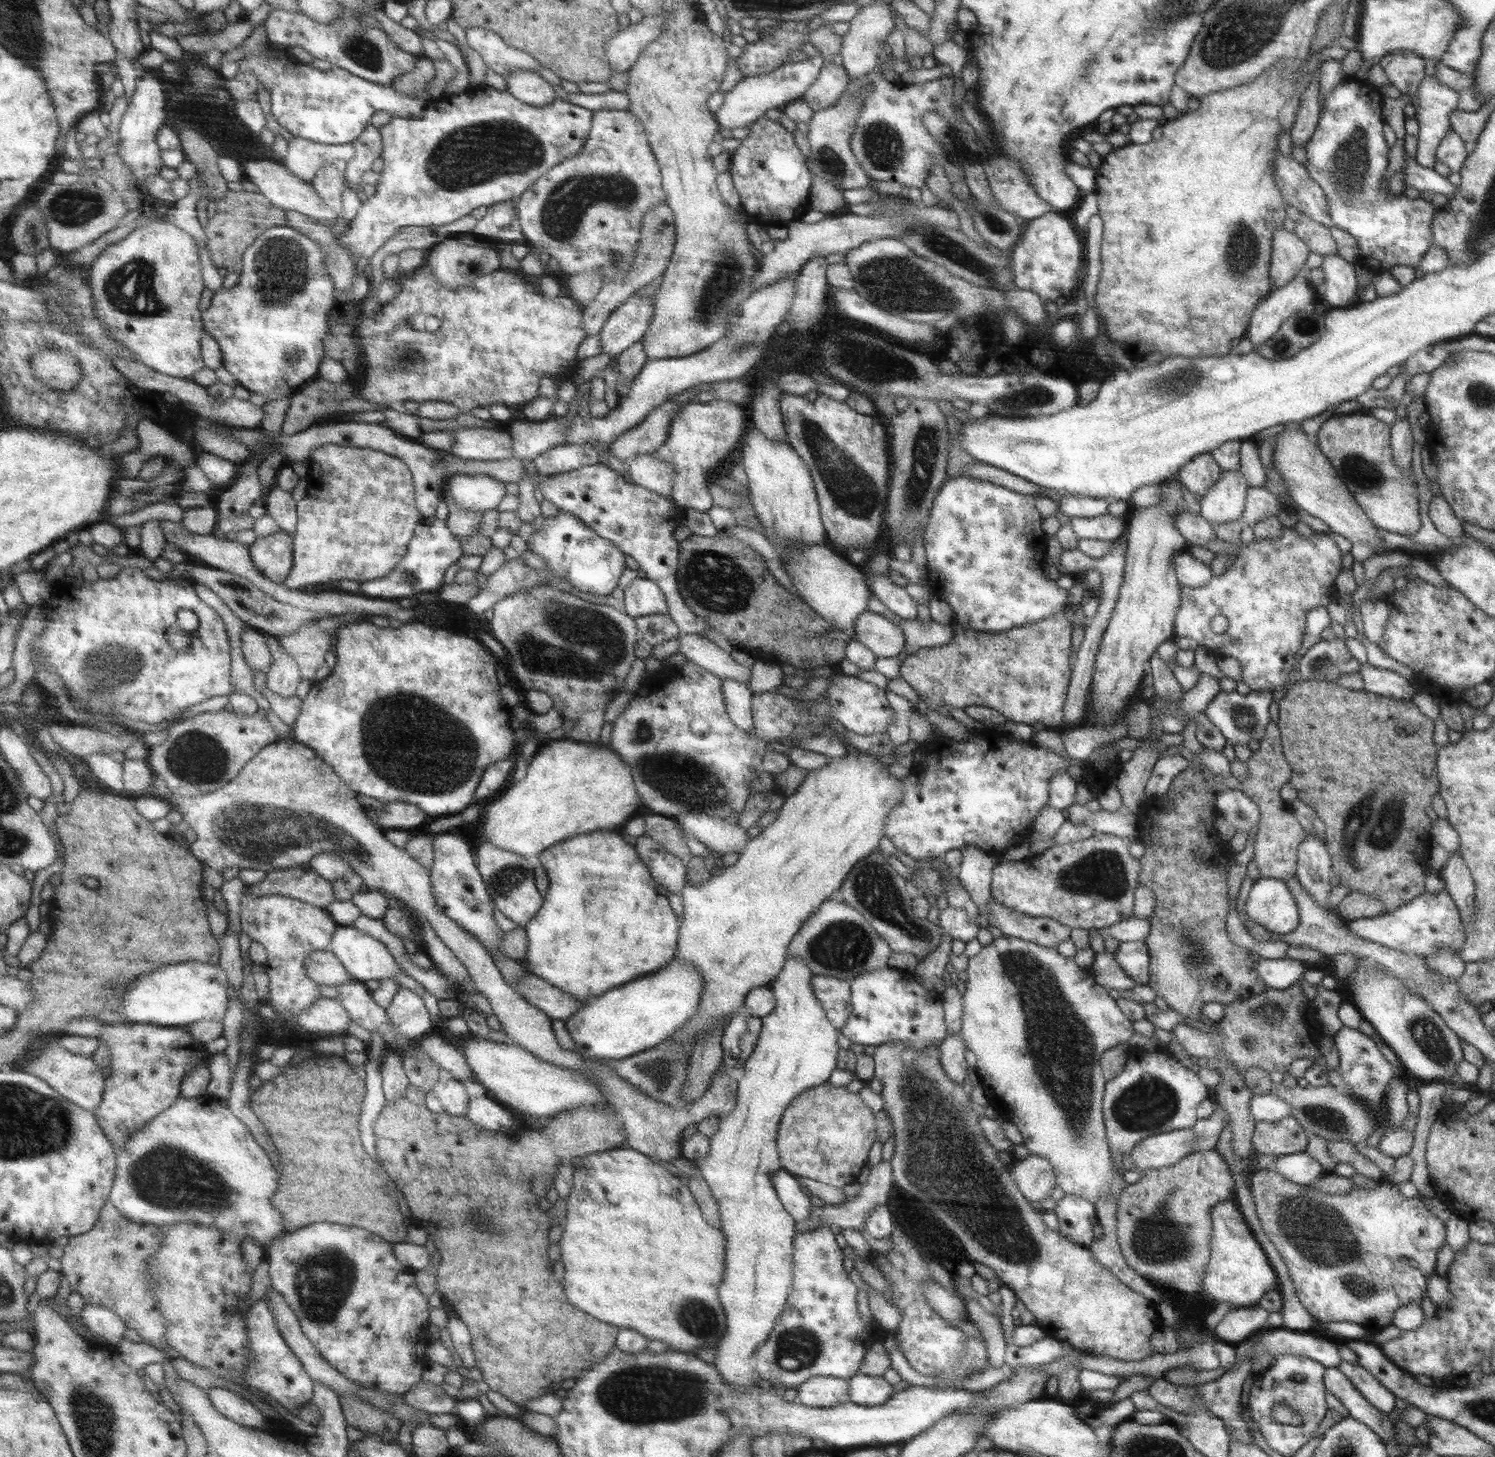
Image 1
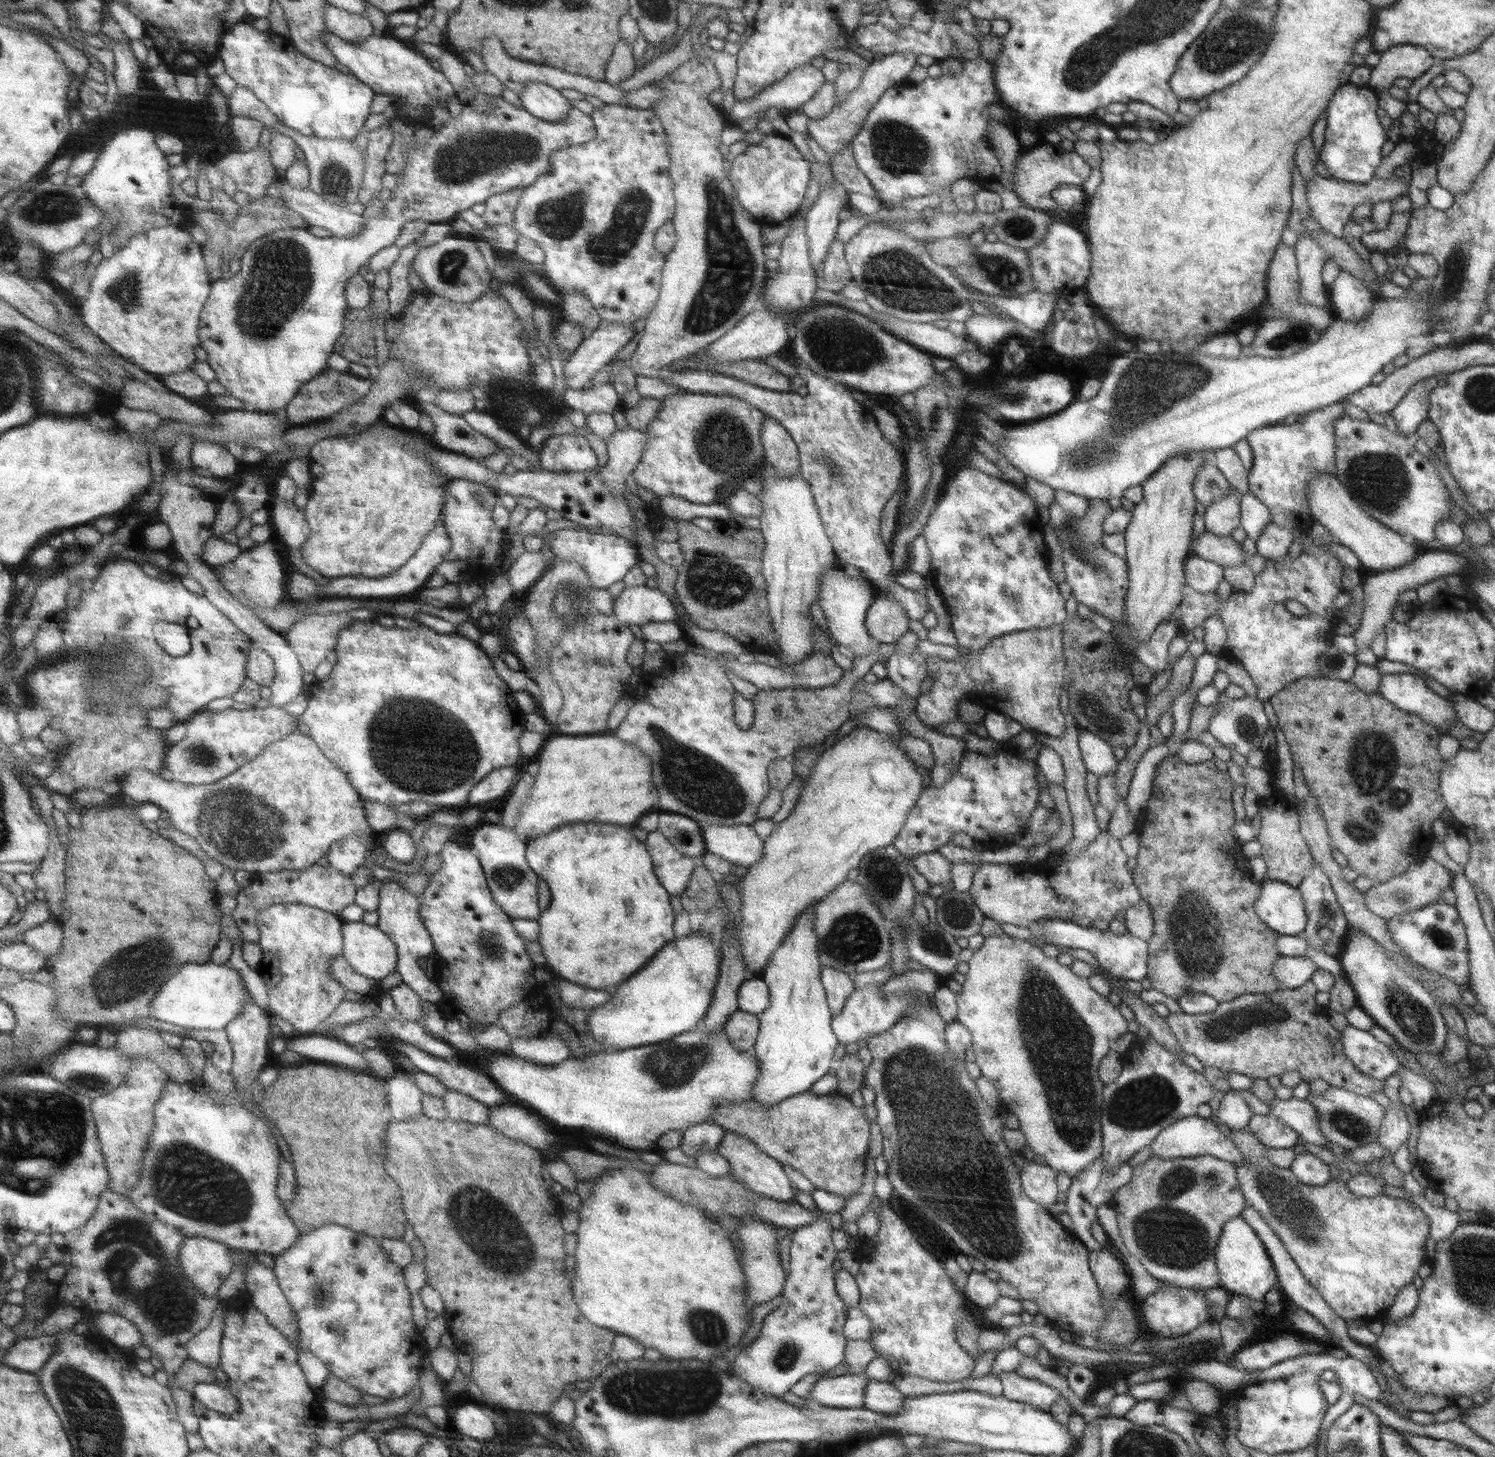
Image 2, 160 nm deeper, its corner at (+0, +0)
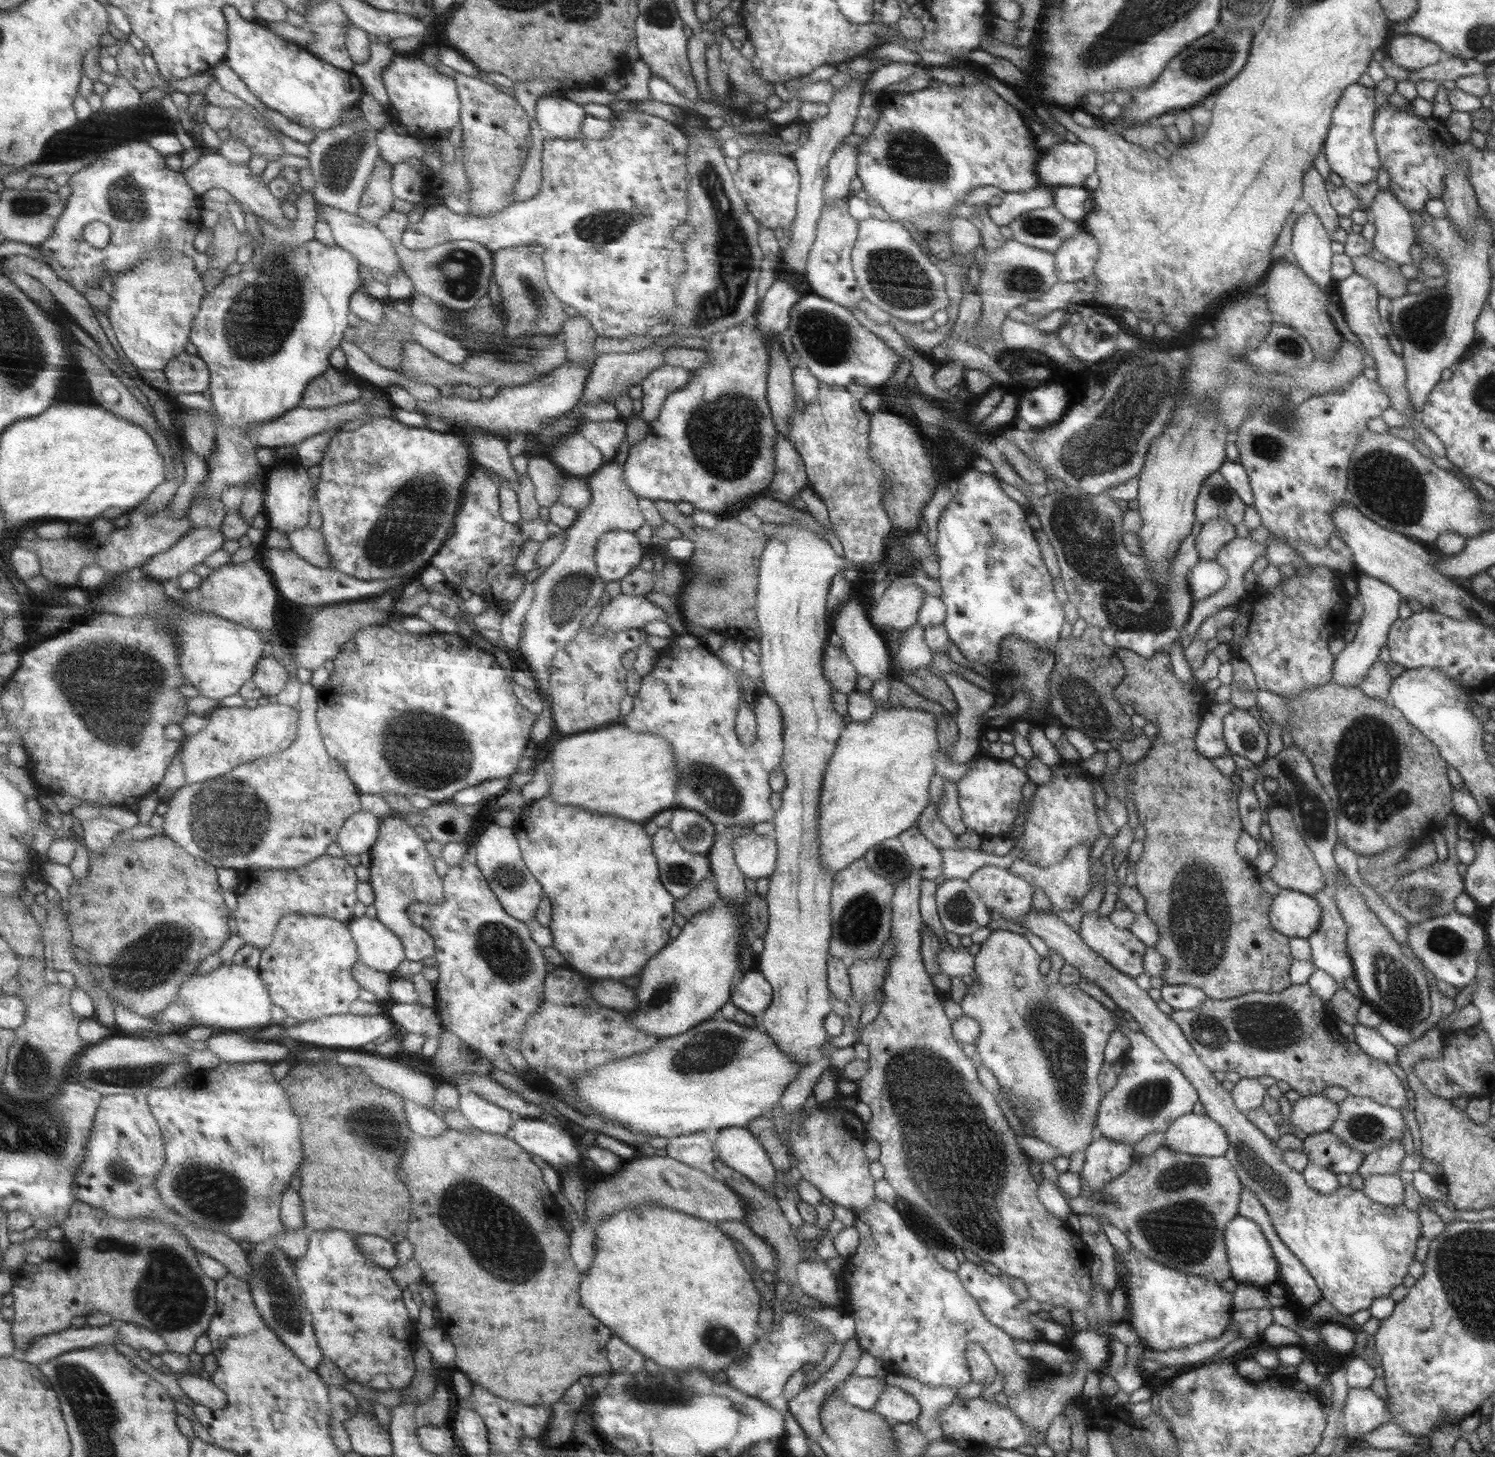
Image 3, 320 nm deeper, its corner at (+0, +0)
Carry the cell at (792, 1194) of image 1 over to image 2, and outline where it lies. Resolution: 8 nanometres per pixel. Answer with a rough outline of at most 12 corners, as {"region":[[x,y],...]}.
{"region":[[726,1131],[717,1151],[752,1192],[796,1202],[780,1162]]}

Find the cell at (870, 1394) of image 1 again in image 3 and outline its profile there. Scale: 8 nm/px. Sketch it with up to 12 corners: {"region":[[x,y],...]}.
{"region":[[886,1384],[873,1411],[894,1424],[920,1416],[916,1398]]}

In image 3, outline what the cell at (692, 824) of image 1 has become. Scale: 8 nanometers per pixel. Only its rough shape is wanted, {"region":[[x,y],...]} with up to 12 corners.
{"region":[[755,831],[733,840],[739,870],[756,881],[777,868],[777,840]]}

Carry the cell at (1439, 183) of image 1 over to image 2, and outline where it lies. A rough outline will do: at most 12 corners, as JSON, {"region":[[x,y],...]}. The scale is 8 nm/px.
{"region":[[1393,177],[1356,184],[1305,181],[1311,218],[1343,238],[1352,212],[1408,194]]}

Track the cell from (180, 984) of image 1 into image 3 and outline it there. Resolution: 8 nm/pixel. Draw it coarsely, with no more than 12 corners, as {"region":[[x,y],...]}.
{"region":[[236,962],[180,991],[194,1025],[237,1032],[275,1024],[262,970]]}

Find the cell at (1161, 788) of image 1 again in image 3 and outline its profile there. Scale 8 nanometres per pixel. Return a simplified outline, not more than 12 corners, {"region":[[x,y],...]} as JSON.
{"region":[[1211,702],[1197,730],[1196,748],[1212,760],[1226,754],[1224,717],[1237,706]]}

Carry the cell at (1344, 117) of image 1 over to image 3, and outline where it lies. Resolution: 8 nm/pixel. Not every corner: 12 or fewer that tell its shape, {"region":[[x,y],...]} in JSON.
{"region":[[1356,83],[1335,106],[1323,146],[1331,170],[1367,184],[1382,168],[1374,88]]}

